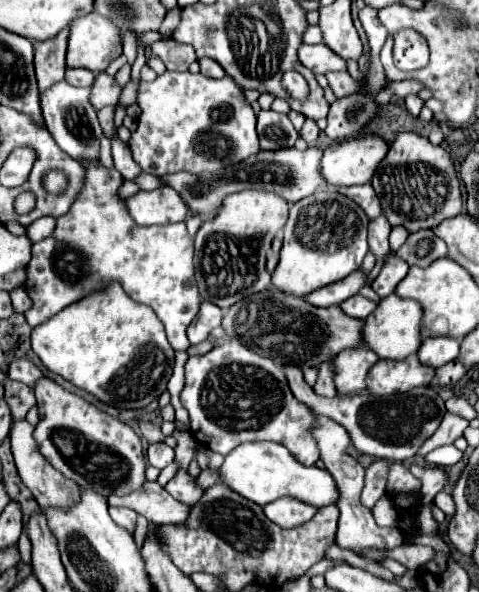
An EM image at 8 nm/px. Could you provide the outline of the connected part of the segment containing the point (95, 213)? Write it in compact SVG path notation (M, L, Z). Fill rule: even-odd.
M97 161L97 167L89 167L89 163L81 163L85 169L85 187L81 187L73 207L67 215L57 219L57 227L51 237L33 245L33 259L29 263L29 275L25 283L25 291L33 299L33 307L25 313L25 319L31 327L45 323L45 319L53 317L67 305L83 299L91 291L103 289L109 281L119 281L123 291L137 303L149 305L159 321L165 325L167 339L175 351L185 351L191 343L187 339L187 327L197 315L197 307L201 303L197 283L193 277L193 239L187 233L185 223L175 225L153 225L141 227L137 225L129 211L125 211L125 201L119 197L119 187L123 185L123 175L117 169L107 169Z

